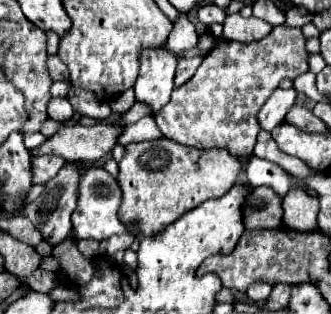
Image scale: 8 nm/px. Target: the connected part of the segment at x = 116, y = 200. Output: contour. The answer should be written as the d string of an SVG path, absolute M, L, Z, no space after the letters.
M87 168L87 172L81 176L81 190L79 190L79 202L77 210L73 212L73 234L75 240L81 238L95 238L105 240L113 234L137 234L135 224L127 224L119 218L121 208L121 186L119 182L105 170L105 168Z

